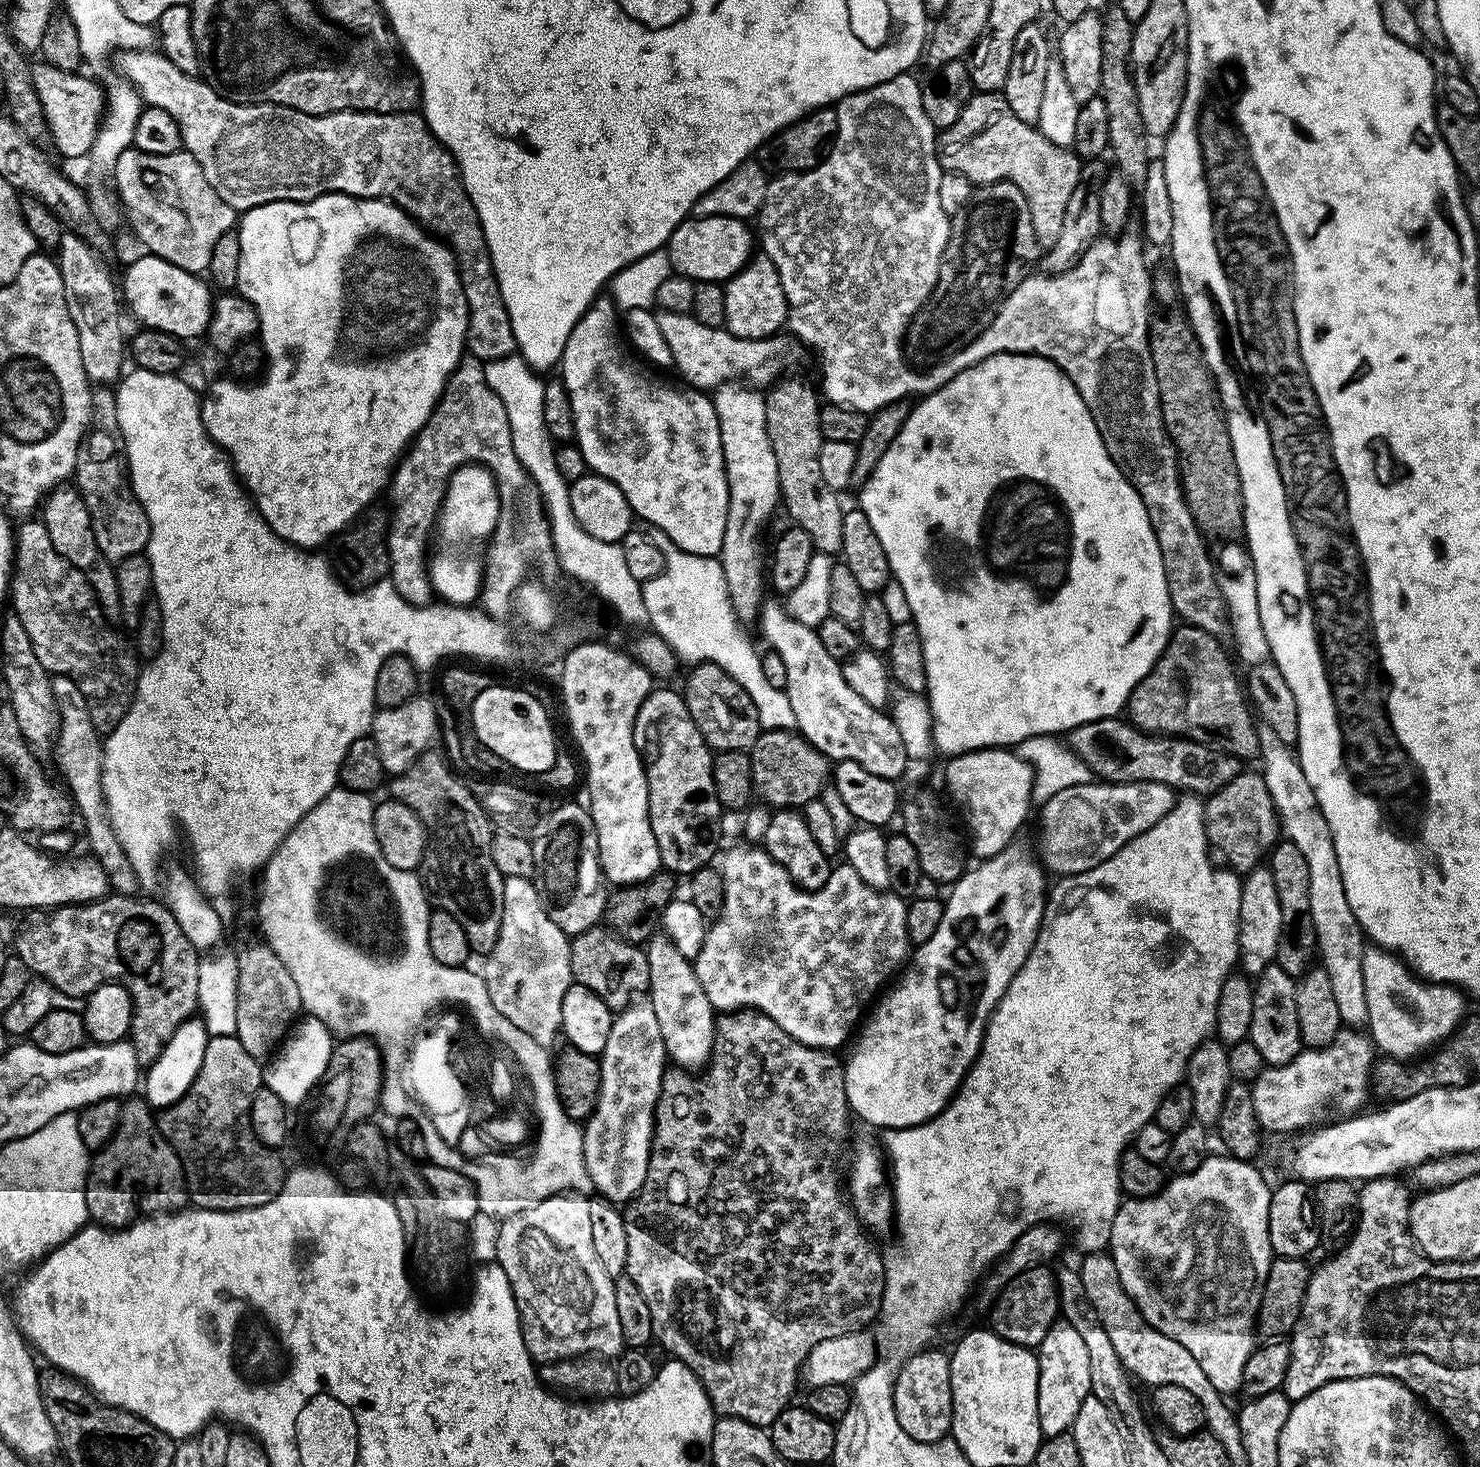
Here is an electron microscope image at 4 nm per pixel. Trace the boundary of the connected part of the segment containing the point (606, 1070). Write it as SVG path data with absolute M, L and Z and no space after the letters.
M633 1003L613 1019L610 1038L606 1038L606 1050L599 1057L600 1097L596 1109L588 1117L584 1128L584 1168L592 1179L592 1188L603 1199L613 1202L627 1202L639 1192L646 1178L648 1160L652 1157L652 1130L654 1116L651 1109L660 1094L660 1083L666 1071L666 1053L662 1042L662 1030L658 1030L658 1018L654 1018L651 1003Z

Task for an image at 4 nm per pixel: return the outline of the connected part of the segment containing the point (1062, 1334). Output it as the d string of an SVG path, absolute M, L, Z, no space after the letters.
M1057 1322L1042 1338L1038 1355L1038 1426L1041 1437L1062 1434L1071 1429L1078 1409L1091 1393L1089 1355L1081 1335L1074 1326Z

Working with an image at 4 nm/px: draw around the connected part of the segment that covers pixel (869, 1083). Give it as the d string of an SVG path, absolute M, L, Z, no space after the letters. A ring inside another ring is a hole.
M1009 846L1004 851L999 852L997 856L981 859L979 861L980 868L969 867L965 871L958 881L960 900L950 900L950 898L944 900L944 913L942 914L942 922L938 926L938 930L930 937L930 942L919 945L911 953L910 964L912 960L912 968L905 967L903 969L903 972L905 971L904 977L900 981L897 979L891 985L893 988L890 989L891 987L889 987L875 1001L875 1004L877 1003L876 1009L874 1009L874 1004L871 1011L867 1013L867 1016L869 1015L868 1021L866 1021L867 1016L863 1021L863 1024L865 1023L864 1029L862 1029L862 1024L862 1027L855 1033L854 1039L851 1041L851 1044L853 1043L852 1053L849 1054L848 1060L846 1056L846 1059L843 1061L844 1085L846 1086L848 1107L855 1115L857 1112L866 1123L873 1124L874 1127L880 1128L879 1130L895 1130L924 1124L927 1120L935 1118L951 1102L952 1097L955 1096L956 1091L960 1088L960 1084L964 1081L964 1075L970 1071L972 1064L978 1058L980 1047L984 1041L984 1031L988 1025L988 1019L992 1017L992 1011L996 1008L998 1001L1006 994L1010 982L1016 977L1018 970L1026 962L1026 958L1038 938L1040 924L1044 920L1044 905L1046 903L1046 893L1050 888L1050 880L1047 880L1049 877L1046 875L1039 859L1033 858L1031 860L1026 849L1016 847Z

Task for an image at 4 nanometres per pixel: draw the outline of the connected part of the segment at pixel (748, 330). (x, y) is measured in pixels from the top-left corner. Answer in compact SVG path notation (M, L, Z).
M763 254L753 255L748 261L746 267L738 270L738 274L734 274L724 284L724 293L726 294L726 318L724 319L724 328L733 332L738 338L746 338L747 340L766 340L777 335L776 332L782 329L788 323L788 299L786 298L786 290L782 290L782 278L778 278L778 270L774 266L774 262L768 256Z

